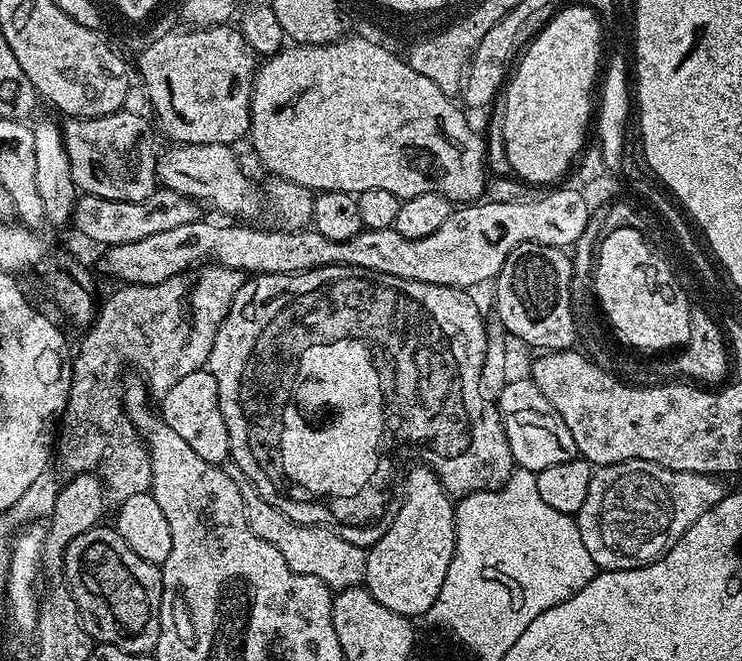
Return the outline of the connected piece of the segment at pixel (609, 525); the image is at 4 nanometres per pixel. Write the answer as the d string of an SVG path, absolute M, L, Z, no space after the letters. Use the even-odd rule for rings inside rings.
M654 462L606 464L593 471L586 502L574 519L597 569L617 572L641 568L670 551L706 510L722 502L724 483L718 476L666 470Z

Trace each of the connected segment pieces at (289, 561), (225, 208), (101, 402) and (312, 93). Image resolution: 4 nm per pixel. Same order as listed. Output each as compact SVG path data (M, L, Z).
M231 458L225 460L222 467L224 473L238 486L238 494L242 494L250 530L254 530L254 534L258 534L262 542L270 542L270 546L274 546L274 550L278 550L278 554L286 558L286 566L290 566L290 570L298 574L314 574L314 578L322 578L322 582L326 582L326 586L333 590L363 585L368 554L361 545L346 542L346 538L342 538L327 526L299 524L286 518L282 510L270 506L270 502L266 502L266 498L258 494L246 474L242 474L240 467Z
M176 144L159 153L156 174L163 187L199 202L205 209L225 212L228 218L252 216L262 208L262 196L240 169L233 149L227 144Z
M209 262L203 266L197 267L195 271L189 270L182 274L174 274L174 278L166 278L166 282L158 282L157 284L124 284L120 286L117 292L109 294L105 300L99 305L96 313L96 319L92 321L88 332L80 340L80 345L75 345L74 355L71 357L72 361L72 385L68 391L68 401L64 406L62 415L58 420L58 439L54 444L54 456L62 467L68 471L69 477L73 476L87 476L89 474L96 477L104 486L107 499L113 502L119 502L130 498L134 494L142 494L149 491L152 486L152 471L150 470L150 458L148 457L147 447L135 435L127 436L120 428L115 428L112 423L116 420L116 408L118 412L118 388L116 392L115 384L120 380L120 367L123 366L124 360L128 364L136 364L136 368L140 372L144 372L144 376L148 379L147 387L160 388L159 390L166 390L170 386L176 385L178 382L182 382L182 378L186 378L186 374L194 374L201 371L207 365L210 358L210 350L214 346L214 338L216 332L222 326L222 322L228 317L228 311L230 306L234 302L234 298L238 294L238 290L243 286L246 279L245 273L234 270L233 268L227 268L221 264L215 262Z
M359 34L345 35L332 44L297 44L285 46L273 56L267 57L257 67L256 76L252 79L252 101L250 102L250 122L248 123L247 139L252 140L252 148L256 156L272 171L273 177L289 180L298 186L321 192L351 192L362 190L390 190L401 202L414 198L418 194L433 192L442 194L453 202L476 202L486 192L486 140L468 125L464 117L465 109L455 104L453 97L439 88L426 74L418 74L409 66L407 59L395 56L388 48L383 48L375 39Z

